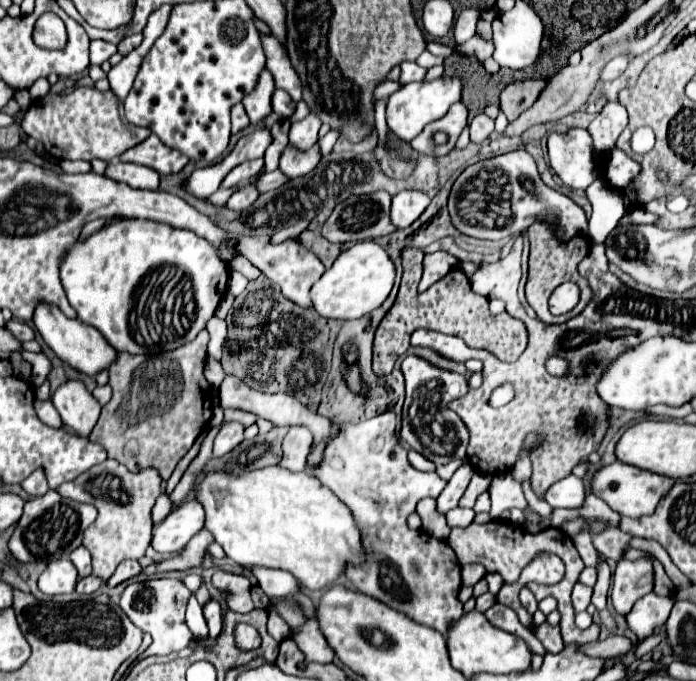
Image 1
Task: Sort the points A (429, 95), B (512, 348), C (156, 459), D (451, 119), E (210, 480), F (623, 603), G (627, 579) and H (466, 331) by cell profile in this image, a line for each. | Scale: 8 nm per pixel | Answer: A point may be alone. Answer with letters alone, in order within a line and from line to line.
A
B H
C
D
E
F G

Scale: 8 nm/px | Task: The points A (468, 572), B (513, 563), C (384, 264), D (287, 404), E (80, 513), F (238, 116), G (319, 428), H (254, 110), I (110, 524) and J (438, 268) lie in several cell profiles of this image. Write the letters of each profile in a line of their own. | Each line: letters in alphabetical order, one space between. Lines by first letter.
A
B
C
D G
E
F
H
I
J

